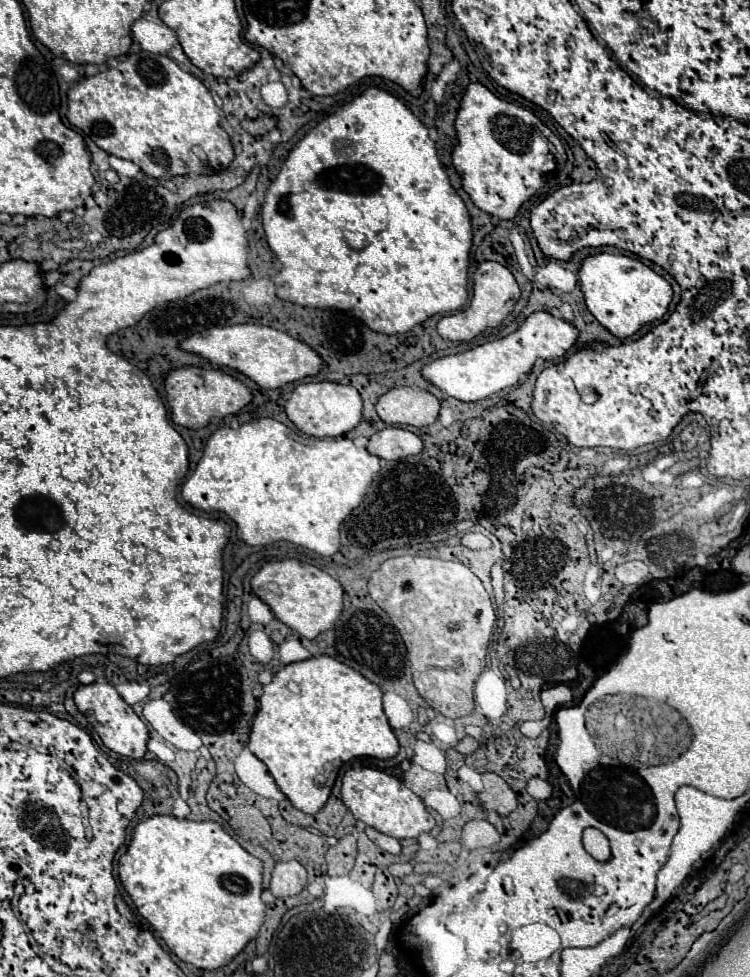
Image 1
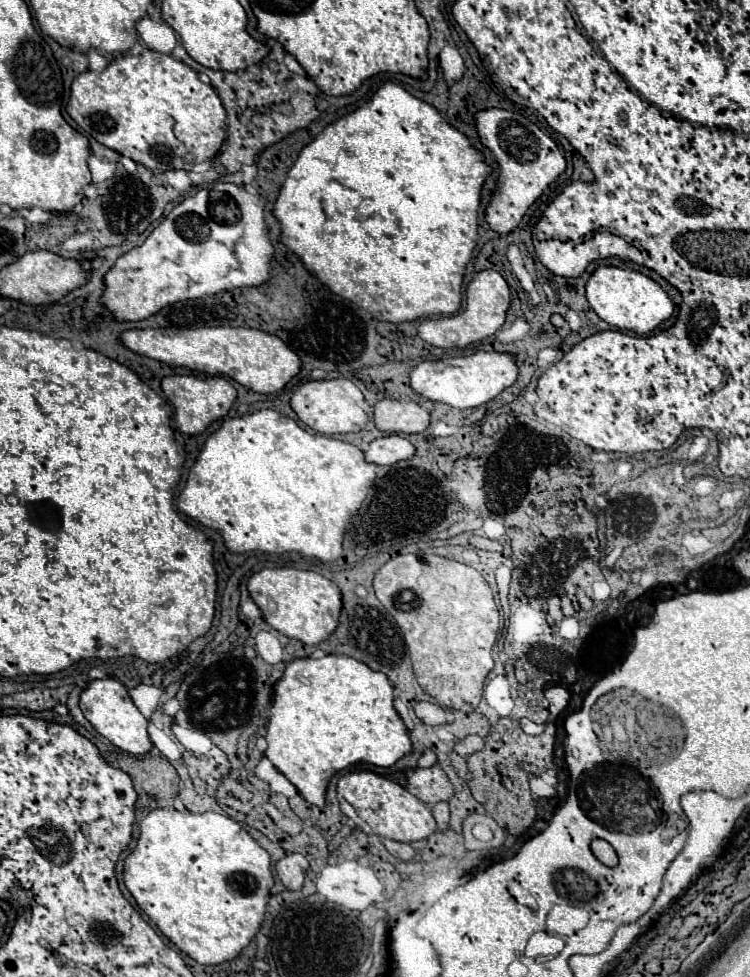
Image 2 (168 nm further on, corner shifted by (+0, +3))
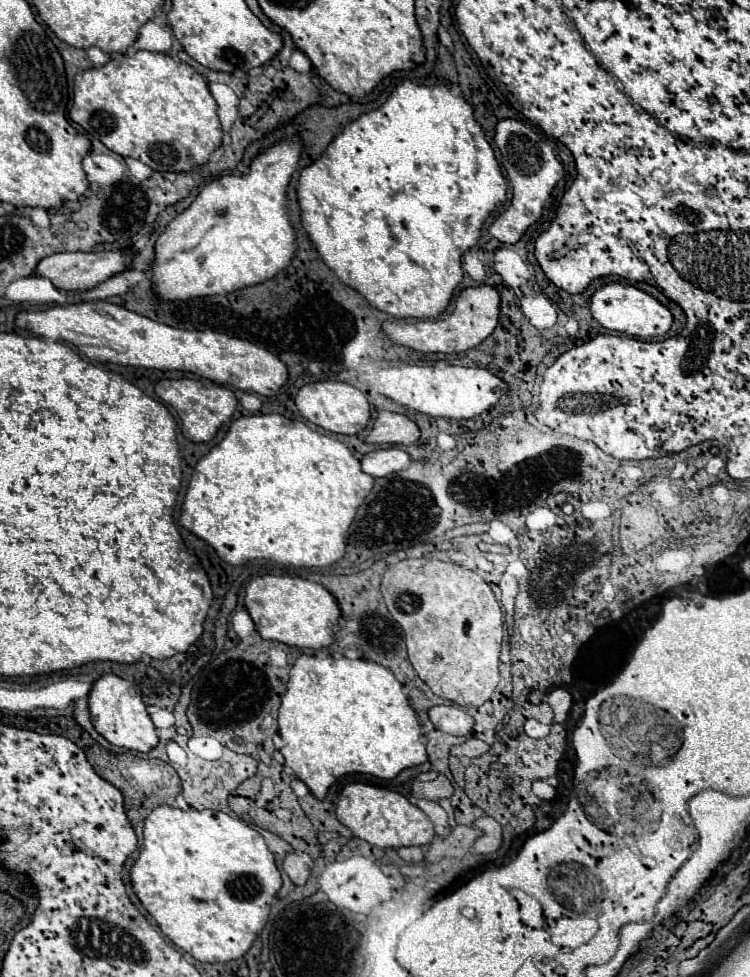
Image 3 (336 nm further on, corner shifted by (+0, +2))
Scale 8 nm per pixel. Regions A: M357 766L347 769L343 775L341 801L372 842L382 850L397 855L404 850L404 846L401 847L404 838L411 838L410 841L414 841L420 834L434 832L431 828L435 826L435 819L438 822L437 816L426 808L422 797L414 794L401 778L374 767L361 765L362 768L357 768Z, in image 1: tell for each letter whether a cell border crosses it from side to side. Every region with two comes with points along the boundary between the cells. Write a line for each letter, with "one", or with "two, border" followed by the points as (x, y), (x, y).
A: two, border (362, 826), (365, 824), (374, 827), (379, 831), (402, 840)

